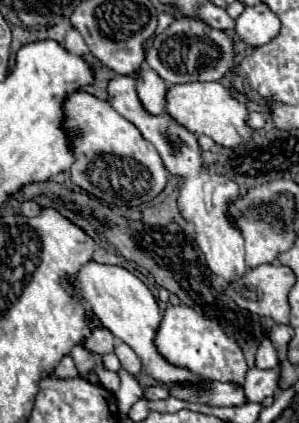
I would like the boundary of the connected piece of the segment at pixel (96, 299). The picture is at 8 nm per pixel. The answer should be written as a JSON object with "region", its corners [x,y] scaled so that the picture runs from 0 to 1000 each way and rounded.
{"region":[[[318,617],[284,622],[264,641],[258,641],[258,664],[271,678],[271,693],[291,712],[291,721],[311,730],[311,740],[338,754],[338,764],[411,811],[425,811],[458,844],[472,849],[478,868],[492,872],[492,882],[538,901],[538,905],[572,905],[572,901],[599,901],[599,905],[652,905],[672,901],[666,891],[652,891],[639,877],[605,872],[605,868],[579,868],[572,858],[559,858],[518,825],[512,801],[518,801],[518,783],[538,764],[538,730],[518,712],[518,702],[505,697],[505,688],[485,678],[485,669],[472,660],[458,660],[445,645],[431,645],[411,631],[391,626],[338,626]]]}

